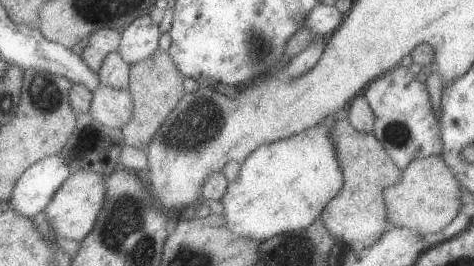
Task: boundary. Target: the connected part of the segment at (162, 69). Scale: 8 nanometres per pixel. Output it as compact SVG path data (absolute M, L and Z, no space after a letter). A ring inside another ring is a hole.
M159 51L150 59L132 65L132 87L130 91L134 96L136 111L131 123L124 131L124 139L127 145L139 150L147 151L156 140L156 136L165 126L165 119L176 110L179 99L184 98L185 76L177 68L175 61L167 51Z

